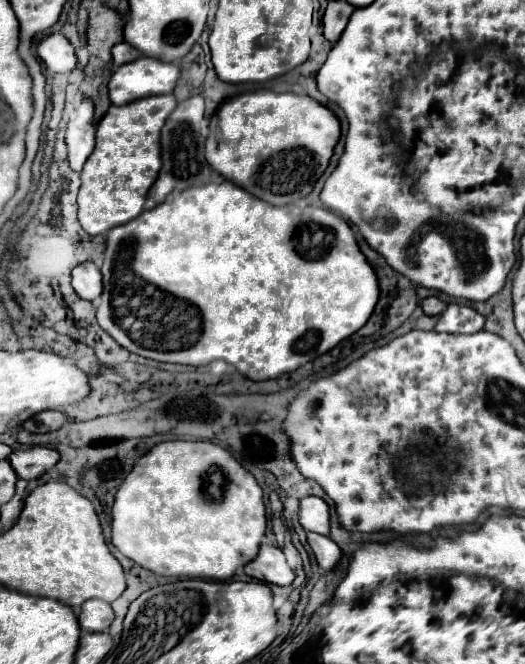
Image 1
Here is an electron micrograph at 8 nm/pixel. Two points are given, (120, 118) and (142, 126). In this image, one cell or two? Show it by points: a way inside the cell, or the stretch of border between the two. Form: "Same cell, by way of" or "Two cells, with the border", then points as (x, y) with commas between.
Same cell, by way of (120, 120)

